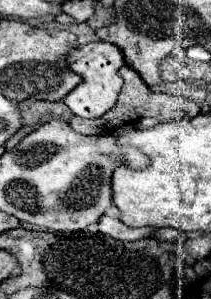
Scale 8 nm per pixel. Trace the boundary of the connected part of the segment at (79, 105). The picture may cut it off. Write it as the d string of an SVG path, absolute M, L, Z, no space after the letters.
M90 42L82 48L72 50L72 54L68 56L68 64L74 72L78 72L84 82L78 84L66 98L64 104L80 118L100 118L104 116L108 110L112 110L116 106L120 88L124 86L124 80L120 80L118 70L124 66L124 56L122 52L108 42Z

